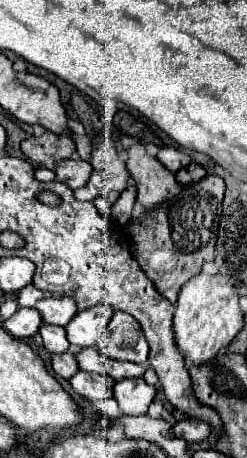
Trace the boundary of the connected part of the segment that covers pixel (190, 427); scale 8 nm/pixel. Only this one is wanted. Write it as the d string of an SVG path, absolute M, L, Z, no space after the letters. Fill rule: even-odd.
M181 420L173 426L173 436L181 438L185 442L201 442L211 434L207 424L197 420Z

